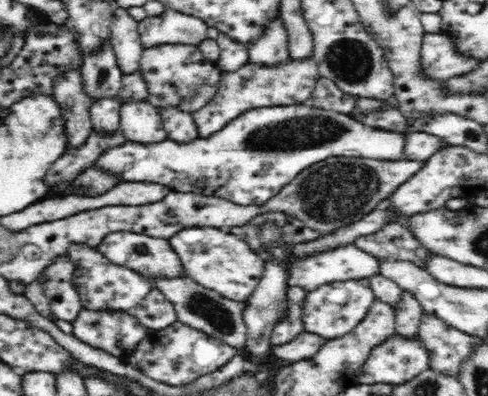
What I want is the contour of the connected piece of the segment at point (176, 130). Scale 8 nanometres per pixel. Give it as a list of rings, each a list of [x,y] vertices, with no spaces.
[[[167,105],[159,111],[164,120],[167,139],[179,144],[187,144],[187,142],[193,142],[200,137],[192,113],[177,107],[177,105]]]

